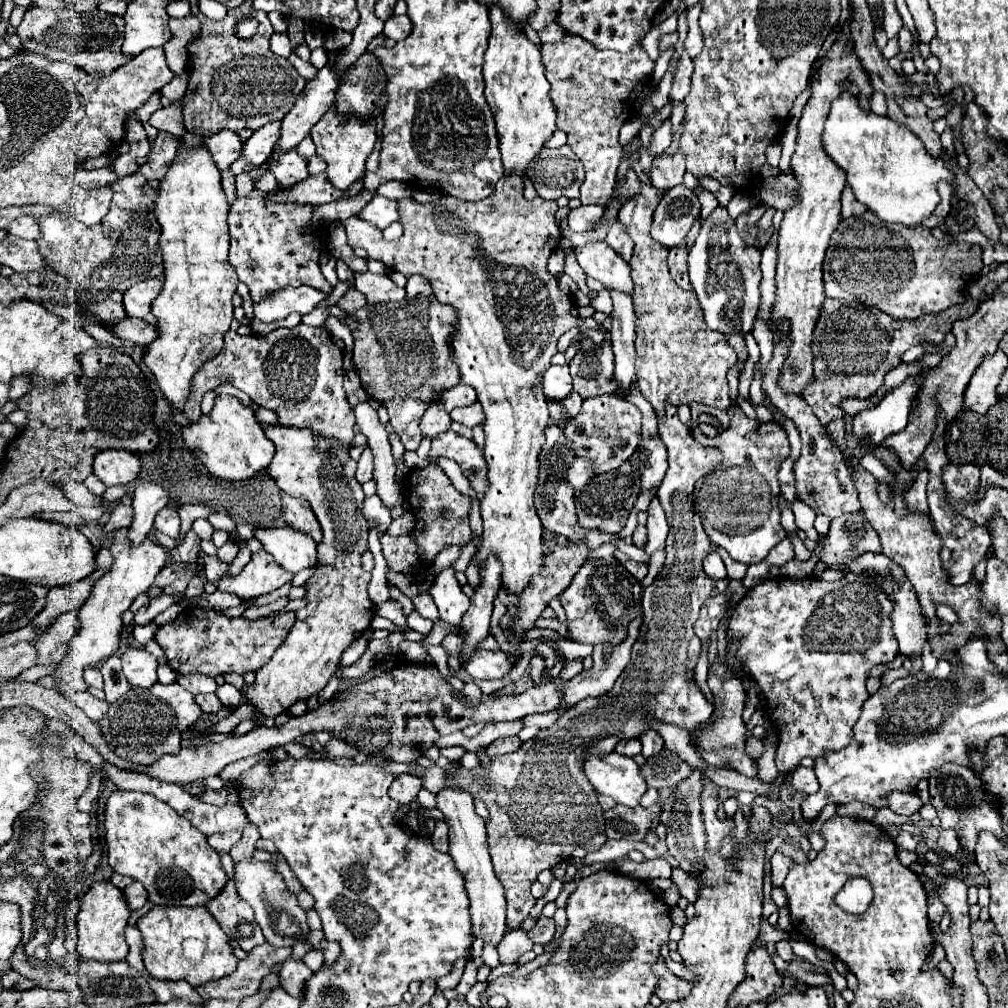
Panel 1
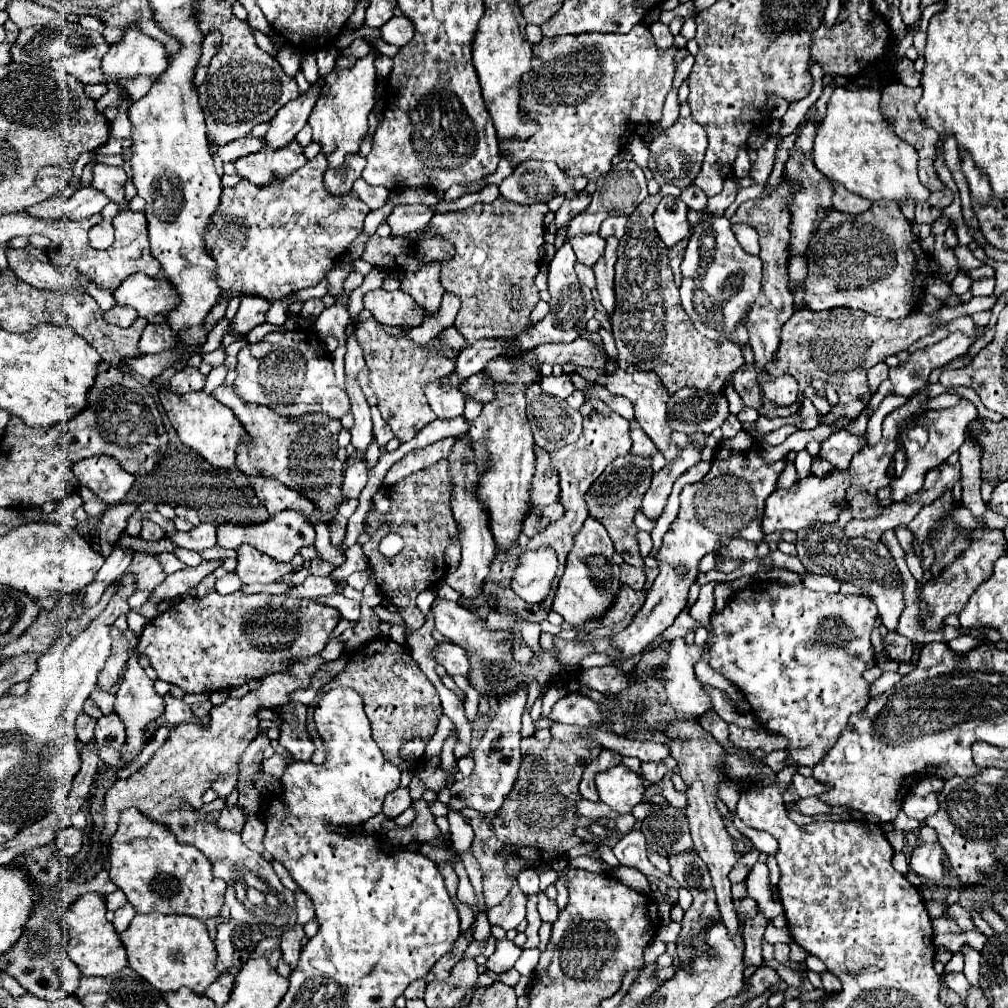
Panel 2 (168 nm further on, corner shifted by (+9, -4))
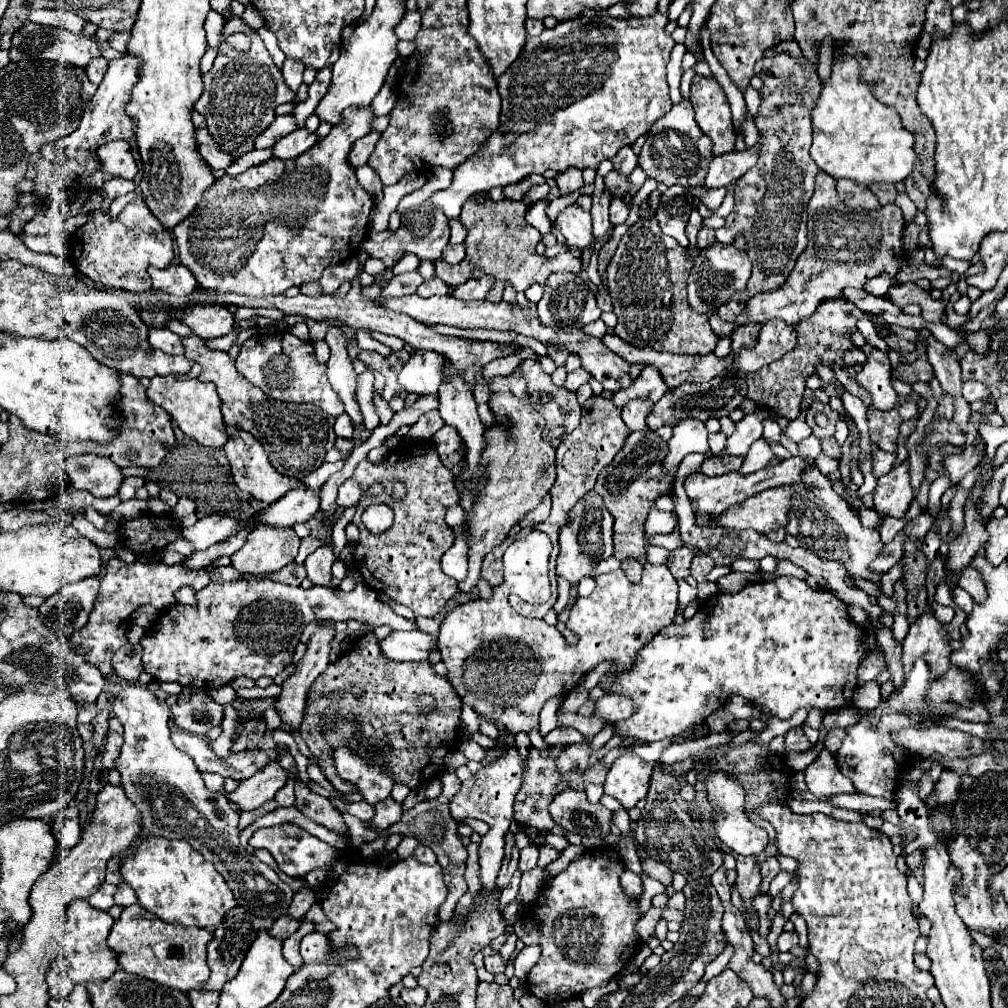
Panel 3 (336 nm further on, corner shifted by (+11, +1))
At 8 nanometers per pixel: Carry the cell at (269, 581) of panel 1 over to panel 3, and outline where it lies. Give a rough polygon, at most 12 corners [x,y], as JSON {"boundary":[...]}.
{"boundary":[[257,525],[231,555],[239,573],[275,573],[293,563],[293,529]]}

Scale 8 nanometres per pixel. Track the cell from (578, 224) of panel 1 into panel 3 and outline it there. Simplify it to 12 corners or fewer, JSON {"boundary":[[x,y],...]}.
{"boundary":[[579,169],[557,175],[557,187],[563,197],[579,191],[585,181]]}

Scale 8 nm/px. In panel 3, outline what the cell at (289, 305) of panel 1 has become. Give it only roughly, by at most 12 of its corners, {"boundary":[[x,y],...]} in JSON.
{"boundary":[[195,305],[181,315],[195,335],[215,339],[231,333],[231,311]]}

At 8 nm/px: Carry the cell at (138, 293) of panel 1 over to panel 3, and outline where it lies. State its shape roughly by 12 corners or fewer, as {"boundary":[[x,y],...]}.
{"boundary":[[185,265],[149,267],[153,289],[185,297],[197,287]]}

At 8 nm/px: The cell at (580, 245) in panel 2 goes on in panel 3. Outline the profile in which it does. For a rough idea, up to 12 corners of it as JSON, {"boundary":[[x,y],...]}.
{"boundary":[[569,205],[557,217],[567,245],[593,243],[591,215]]}

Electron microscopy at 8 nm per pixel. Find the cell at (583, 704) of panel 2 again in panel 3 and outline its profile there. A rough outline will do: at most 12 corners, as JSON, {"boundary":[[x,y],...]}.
{"boundary":[[607,693],[595,701],[591,717],[617,723],[631,715],[631,701]]}

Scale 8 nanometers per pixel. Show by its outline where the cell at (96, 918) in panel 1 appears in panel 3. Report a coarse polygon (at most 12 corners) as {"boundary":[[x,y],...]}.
{"boundary":[[75,899],[63,955],[75,983],[109,979],[113,917]]}

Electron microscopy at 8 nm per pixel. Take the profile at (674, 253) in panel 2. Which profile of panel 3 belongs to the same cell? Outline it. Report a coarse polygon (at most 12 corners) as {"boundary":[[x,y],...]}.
{"boundary":[[693,209],[687,223],[689,247],[697,247],[697,231],[701,229],[699,211]]}

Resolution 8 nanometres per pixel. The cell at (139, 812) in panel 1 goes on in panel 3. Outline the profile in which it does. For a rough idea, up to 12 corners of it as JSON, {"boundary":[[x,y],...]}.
{"boundary":[[141,839],[119,873],[167,923],[213,931],[235,907],[187,841]]}

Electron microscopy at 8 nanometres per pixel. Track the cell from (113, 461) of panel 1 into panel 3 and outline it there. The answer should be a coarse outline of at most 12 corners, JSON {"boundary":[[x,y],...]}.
{"boundary":[[73,455],[65,469],[75,489],[117,495],[125,479],[109,457]]}

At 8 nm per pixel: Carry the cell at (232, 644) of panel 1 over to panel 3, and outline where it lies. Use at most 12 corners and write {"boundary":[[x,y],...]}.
{"boundary":[[215,581],[141,639],[211,691],[291,665],[311,621],[417,629],[375,589]]}

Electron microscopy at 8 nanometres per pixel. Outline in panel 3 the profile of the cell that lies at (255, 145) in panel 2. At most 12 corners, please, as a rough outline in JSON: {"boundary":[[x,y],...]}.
{"boundary":[[291,115],[275,121],[255,139],[253,149],[269,149],[291,131]]}

